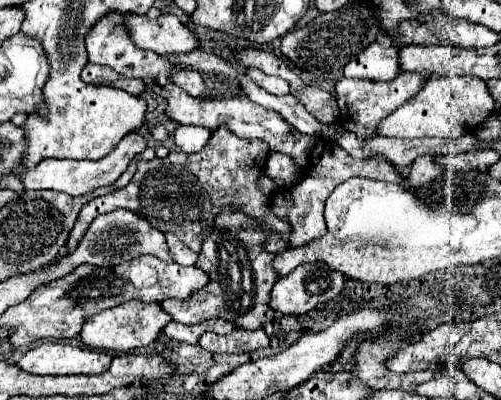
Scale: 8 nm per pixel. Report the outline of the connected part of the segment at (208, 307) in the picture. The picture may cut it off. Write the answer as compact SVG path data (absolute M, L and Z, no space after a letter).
M223 210L215 220L215 228L205 236L197 260L197 266L209 274L211 282L207 284L207 288L199 290L185 302L161 302L163 310L181 324L199 324L203 320L223 318L243 330L263 328L263 324L267 320L273 320L275 314L269 308L269 292L277 282L277 274L271 266L275 254L269 254L261 246L267 234L273 232L269 228L263 228L259 220L243 214L241 210Z

